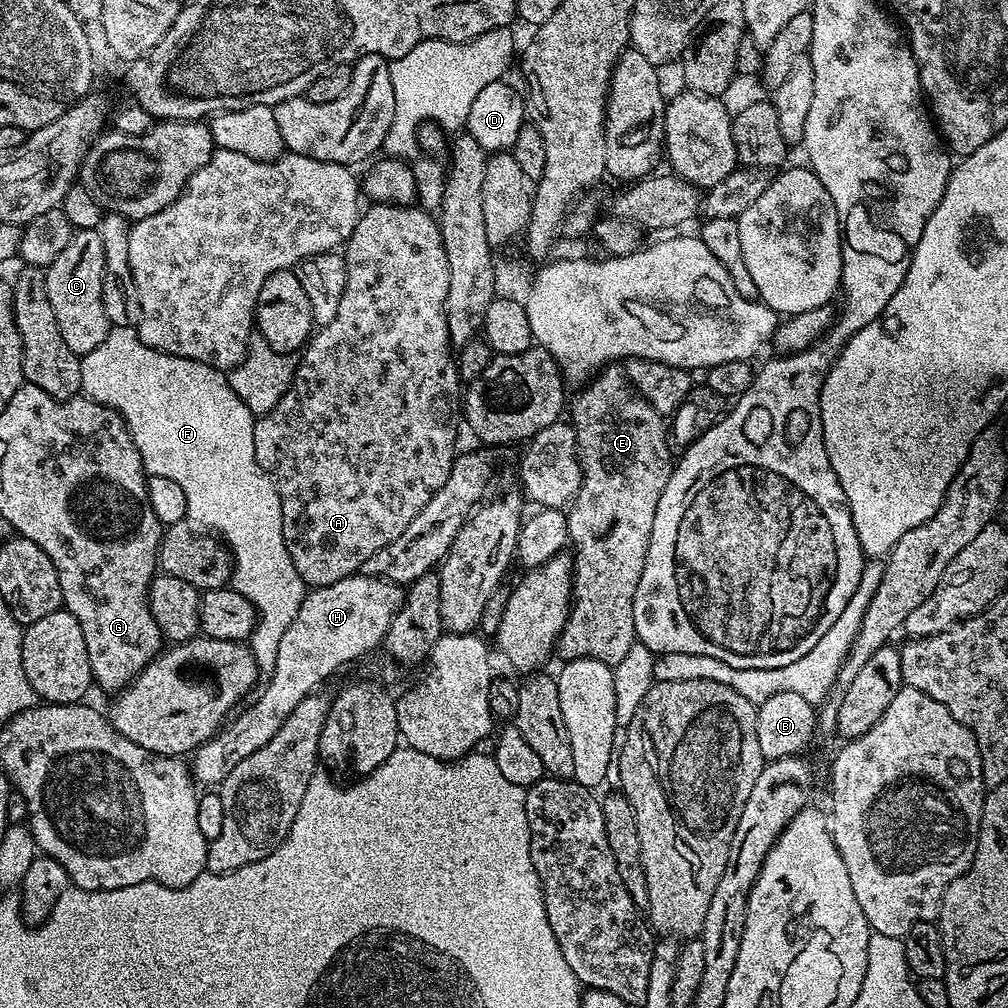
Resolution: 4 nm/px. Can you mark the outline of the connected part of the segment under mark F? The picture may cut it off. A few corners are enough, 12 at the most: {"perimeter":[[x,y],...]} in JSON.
{"perimeter":[[112,328],[83,395],[222,538],[271,673],[302,606],[252,411],[223,371]]}

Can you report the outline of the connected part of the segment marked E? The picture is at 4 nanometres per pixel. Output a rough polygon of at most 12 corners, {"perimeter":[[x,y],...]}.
{"perimeter":[[623,367],[570,400],[572,607],[558,648],[614,666],[674,467]]}

